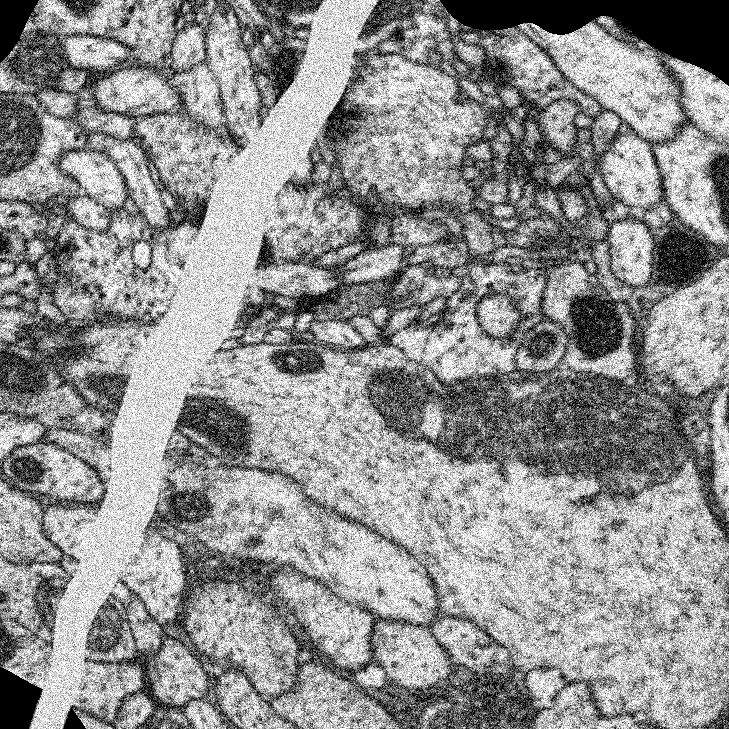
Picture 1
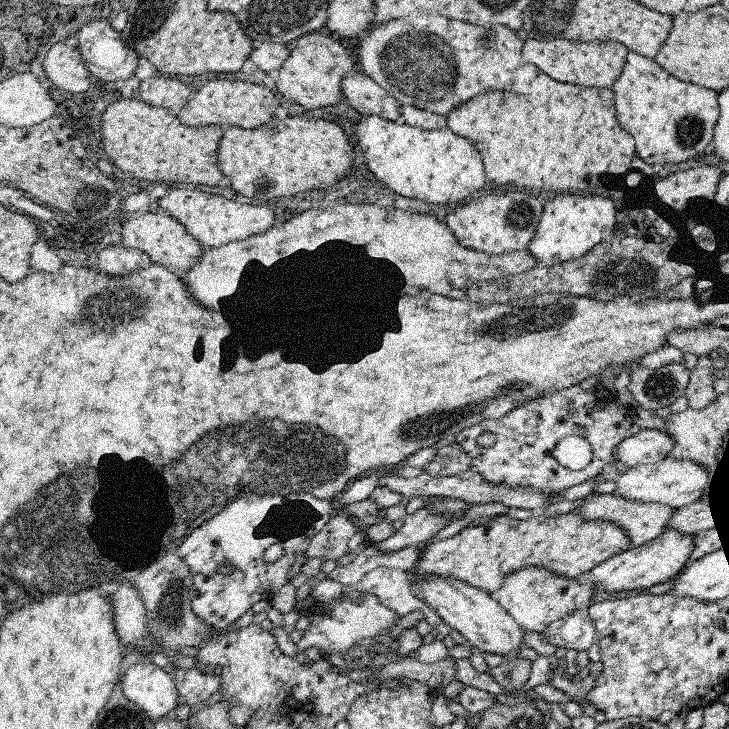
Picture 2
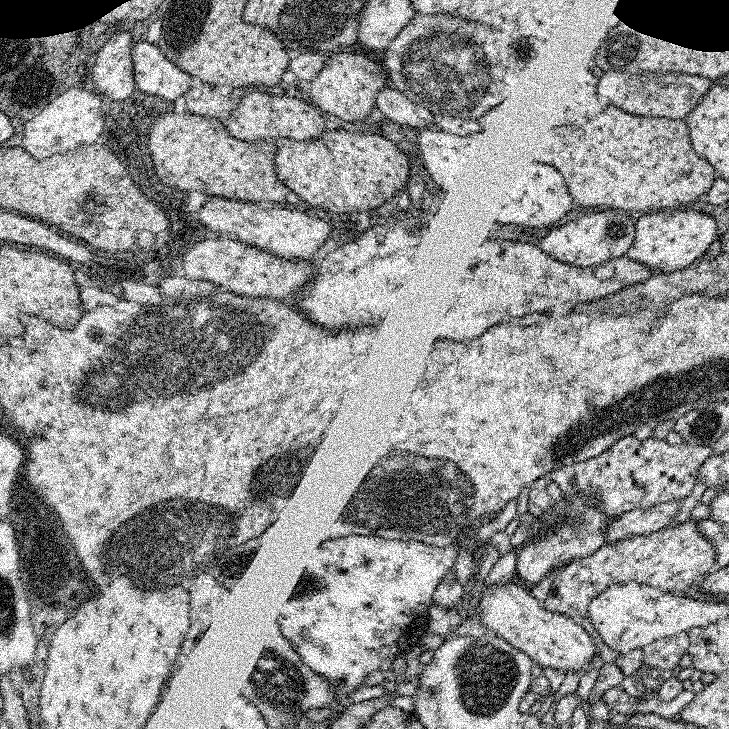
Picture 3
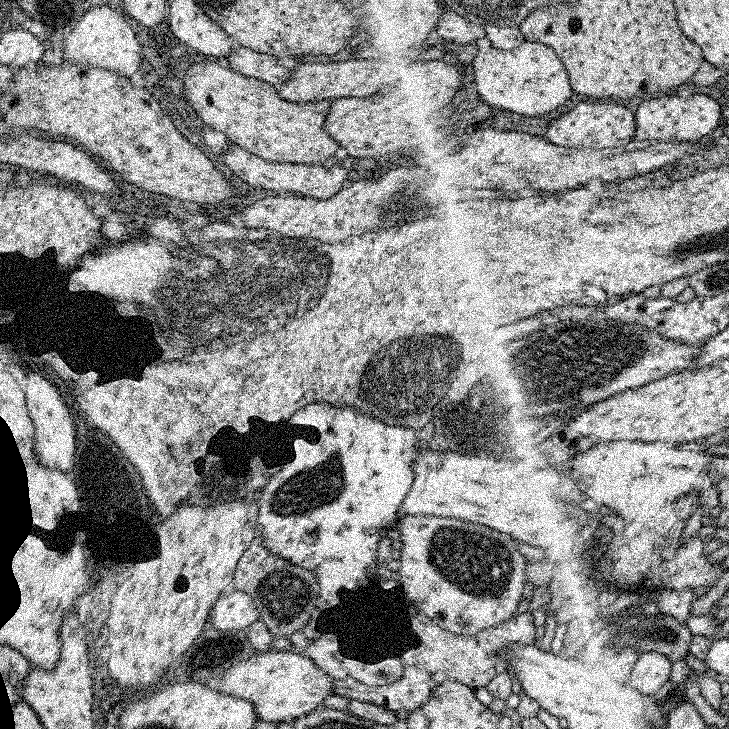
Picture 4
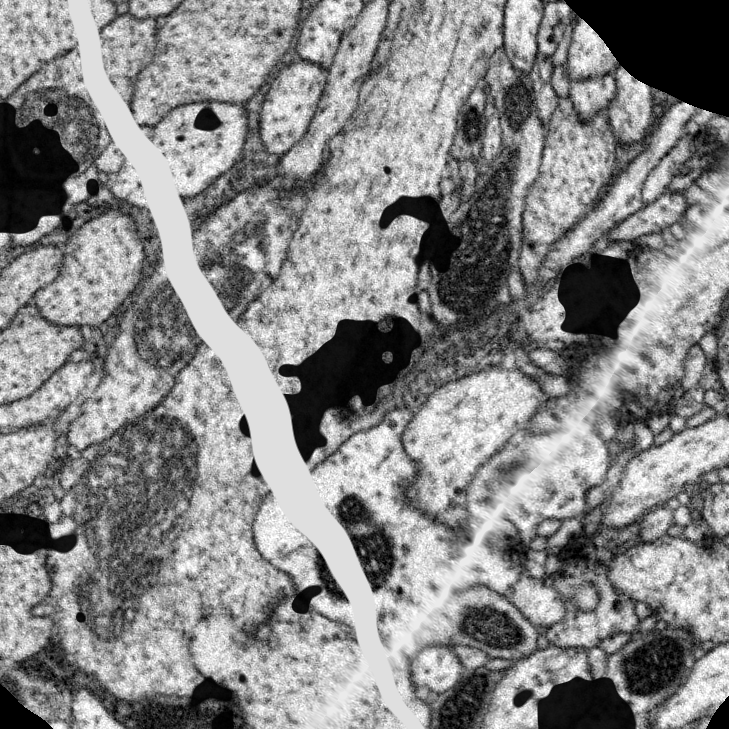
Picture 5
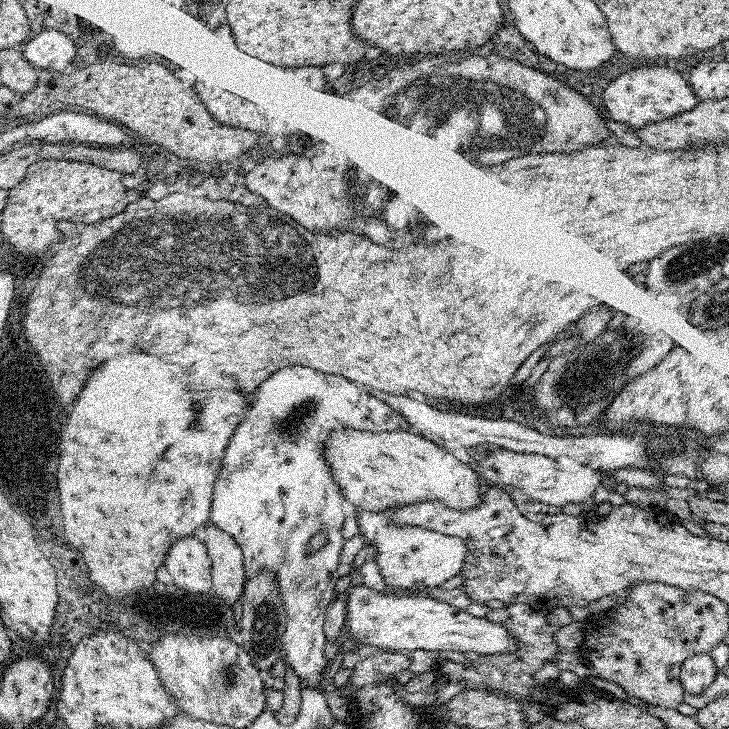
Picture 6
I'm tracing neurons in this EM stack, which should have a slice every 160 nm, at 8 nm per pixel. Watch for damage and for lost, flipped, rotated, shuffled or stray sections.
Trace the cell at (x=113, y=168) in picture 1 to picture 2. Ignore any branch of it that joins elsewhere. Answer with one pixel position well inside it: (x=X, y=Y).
(x=675, y=483)

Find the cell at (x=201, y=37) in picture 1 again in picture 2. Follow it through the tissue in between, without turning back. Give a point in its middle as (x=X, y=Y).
(x=575, y=632)

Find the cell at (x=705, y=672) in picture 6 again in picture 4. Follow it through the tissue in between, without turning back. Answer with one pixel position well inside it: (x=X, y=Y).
(x=651, y=672)

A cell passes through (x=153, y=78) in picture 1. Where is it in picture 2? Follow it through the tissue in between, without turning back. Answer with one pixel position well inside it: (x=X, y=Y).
(x=660, y=560)

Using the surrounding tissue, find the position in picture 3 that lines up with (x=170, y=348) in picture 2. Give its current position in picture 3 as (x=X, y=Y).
(x=232, y=384)

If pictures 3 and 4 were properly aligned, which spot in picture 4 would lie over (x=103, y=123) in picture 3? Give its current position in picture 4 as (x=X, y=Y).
(x=126, y=49)

